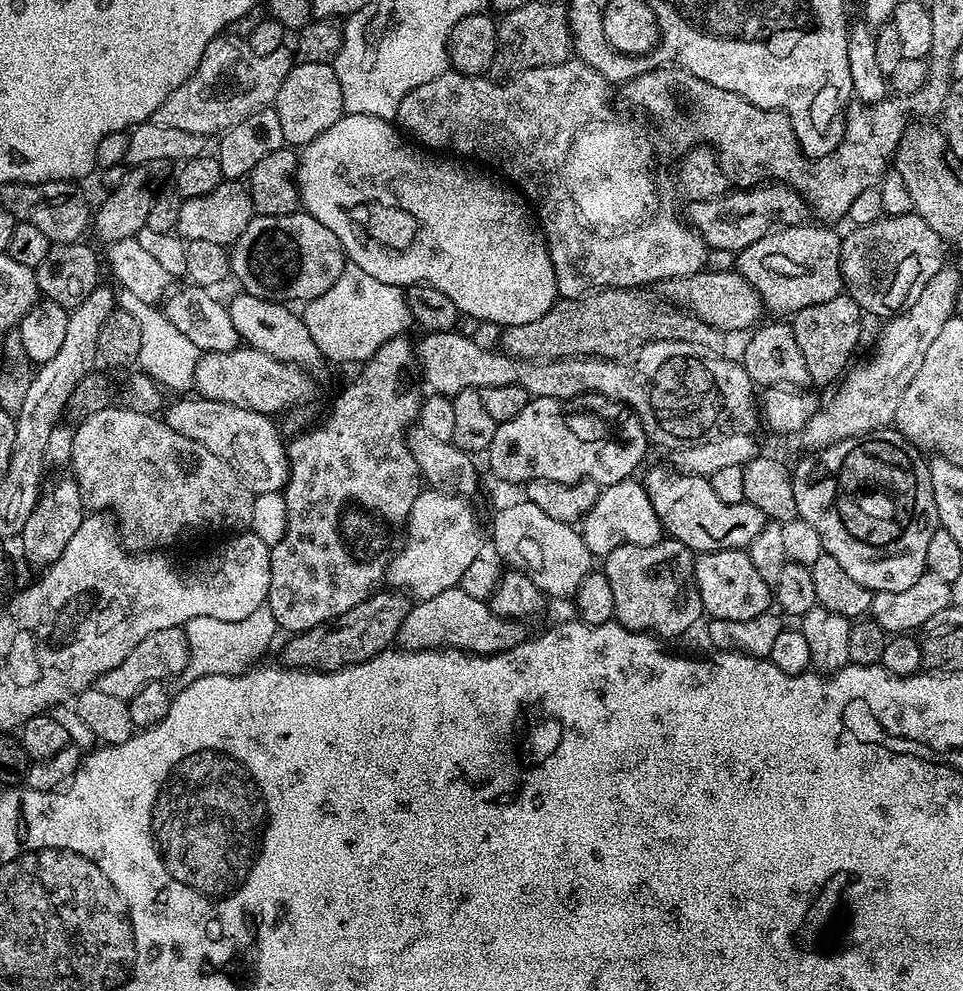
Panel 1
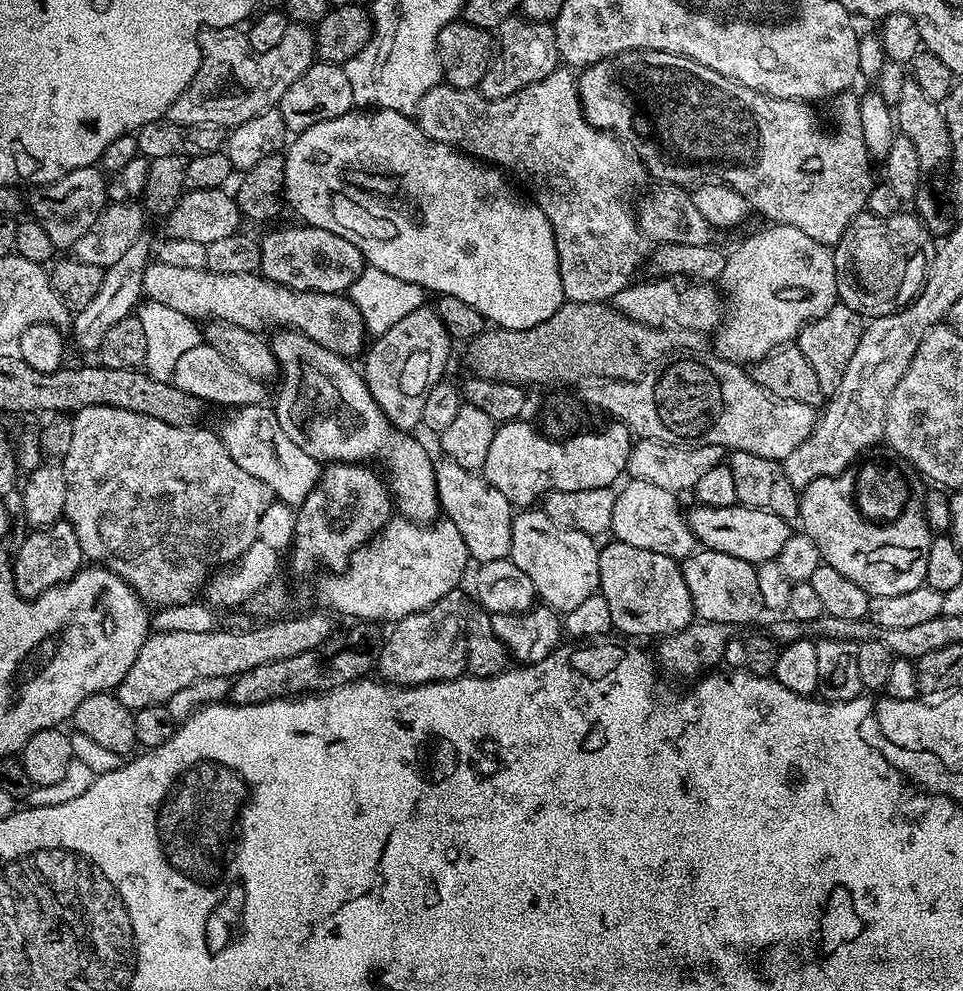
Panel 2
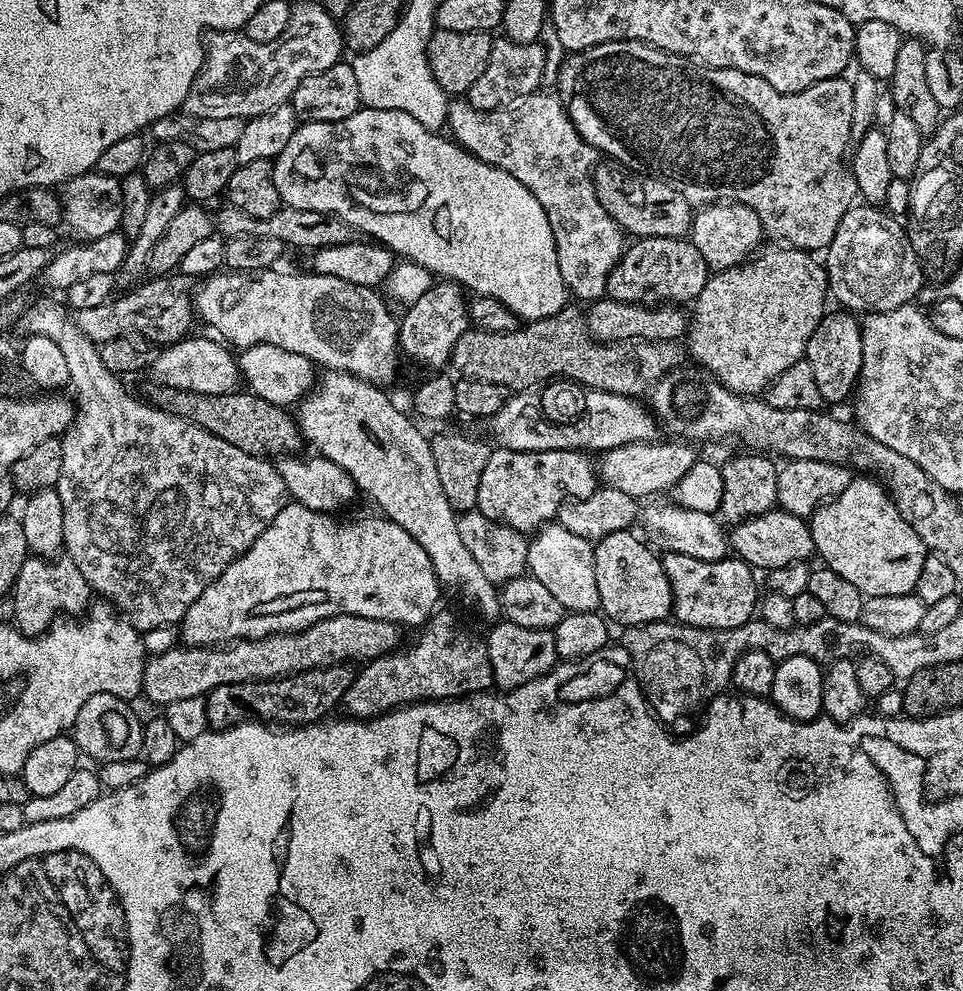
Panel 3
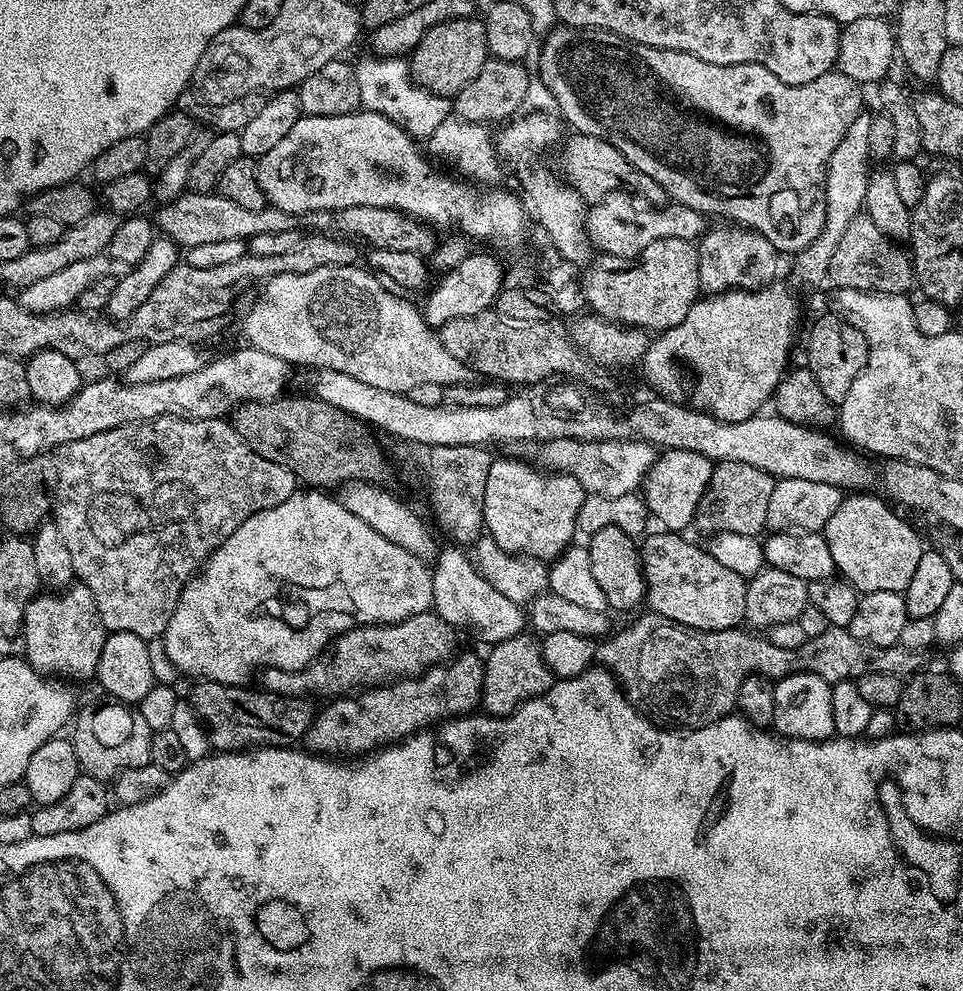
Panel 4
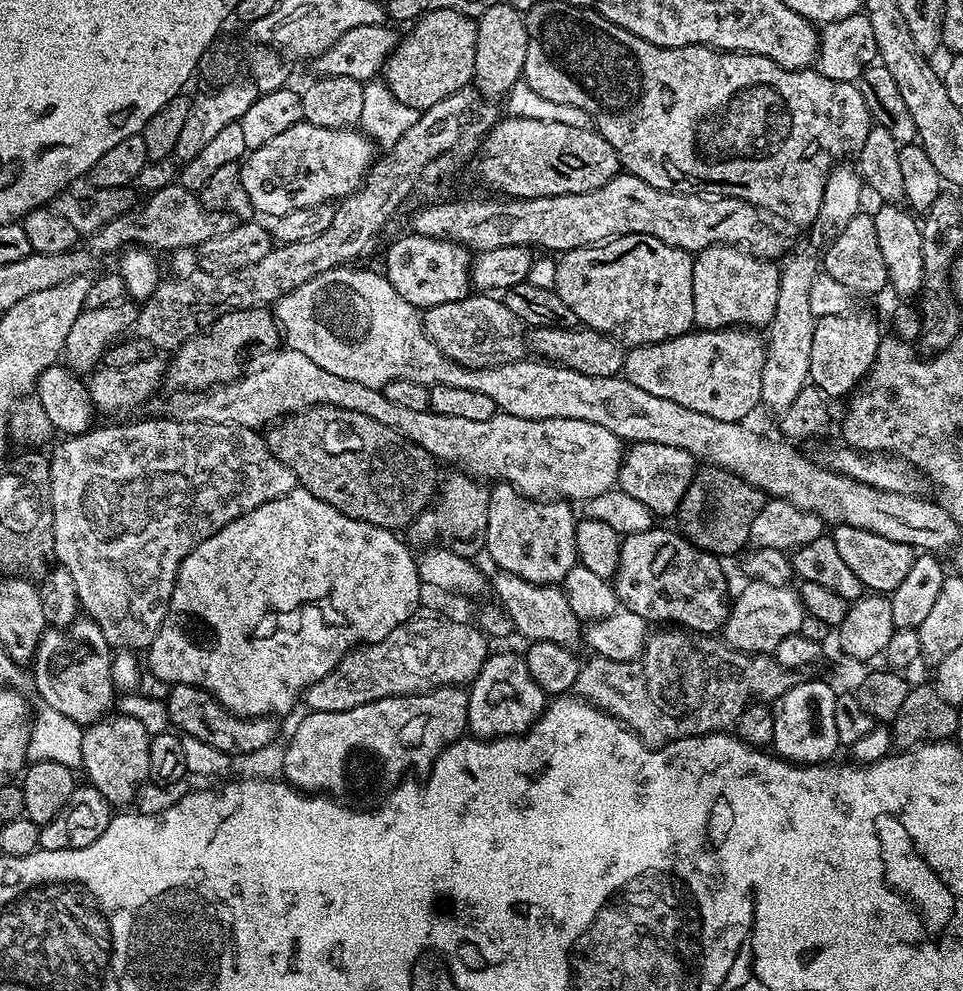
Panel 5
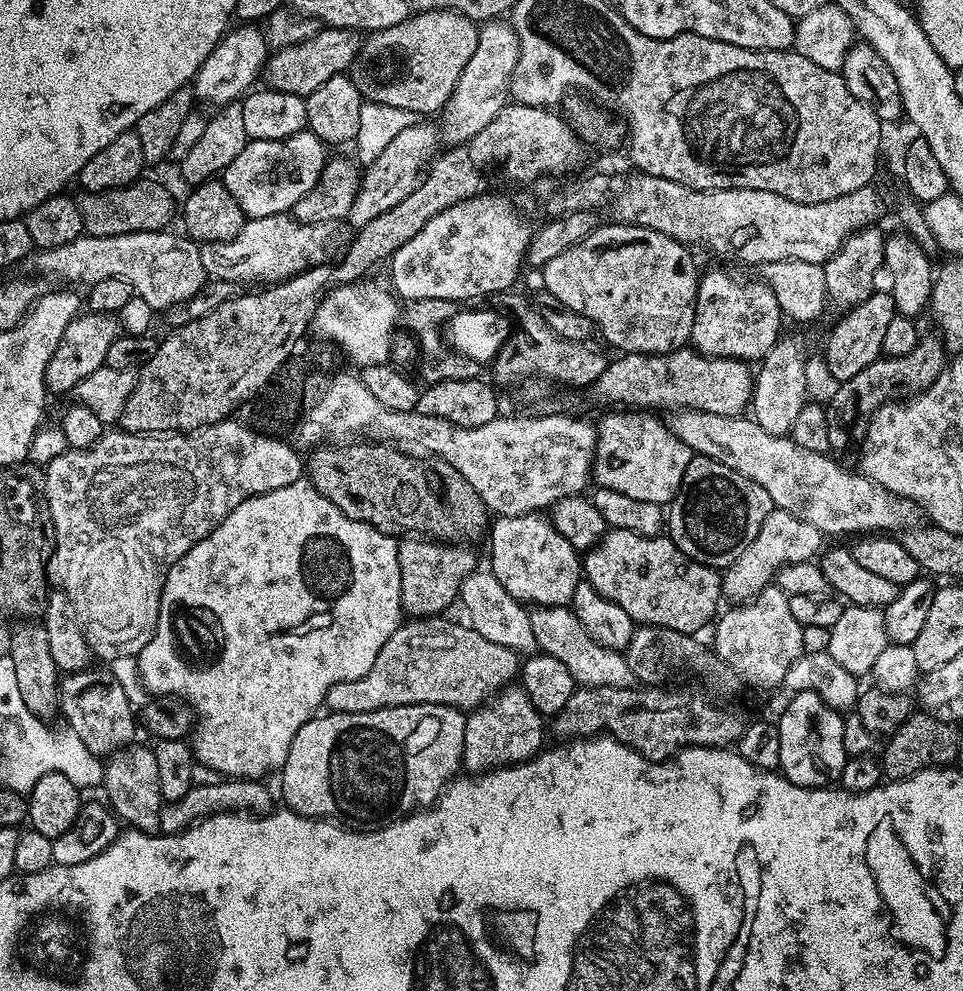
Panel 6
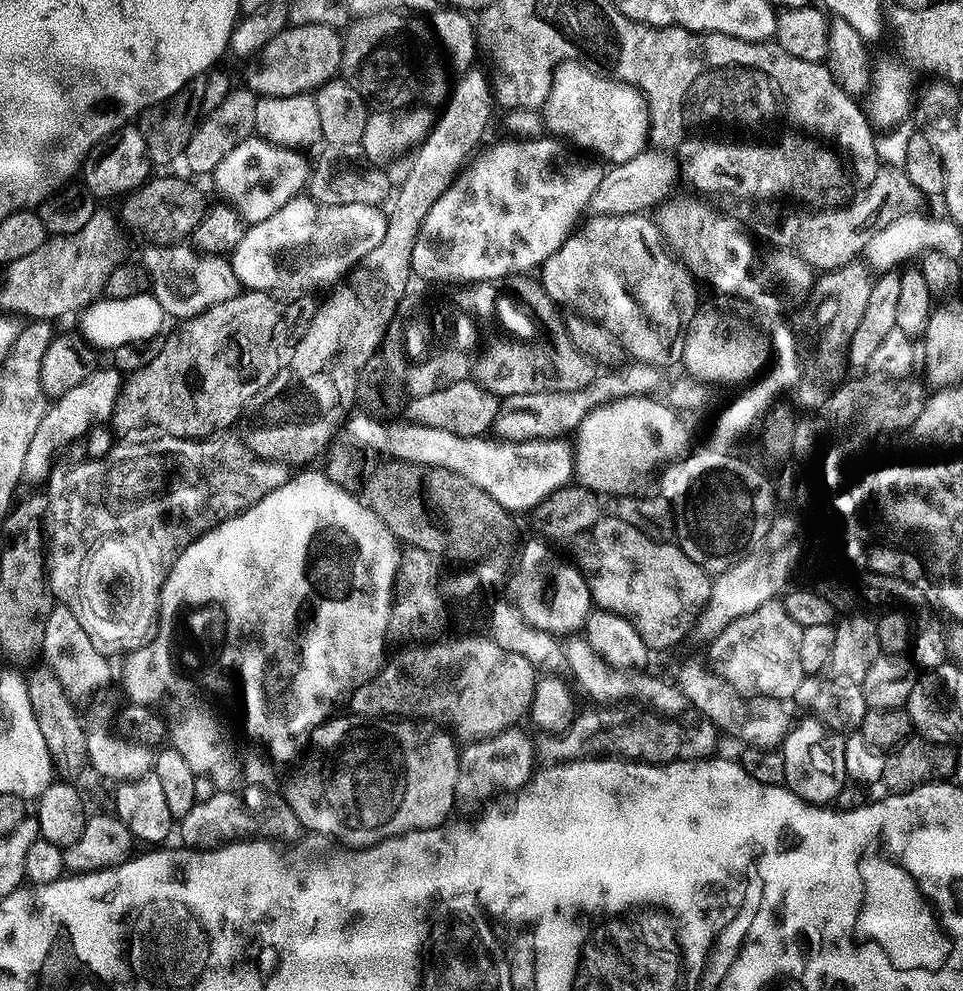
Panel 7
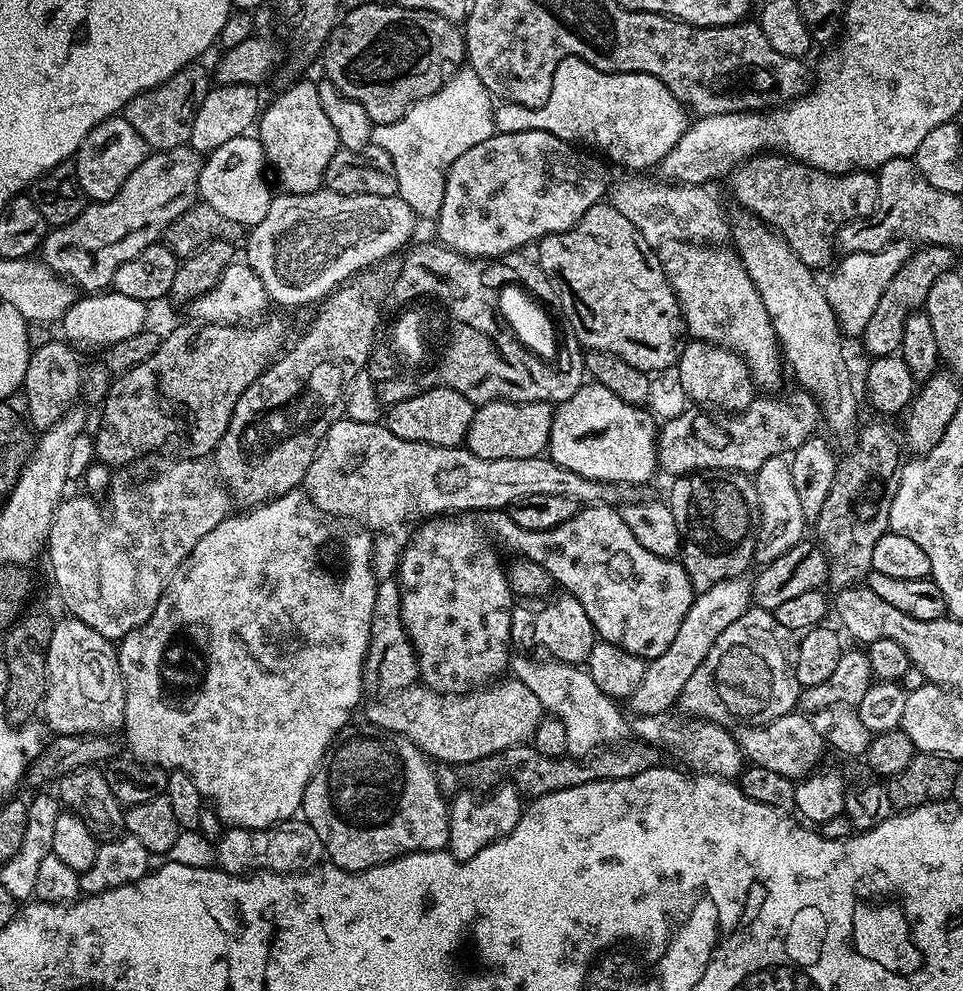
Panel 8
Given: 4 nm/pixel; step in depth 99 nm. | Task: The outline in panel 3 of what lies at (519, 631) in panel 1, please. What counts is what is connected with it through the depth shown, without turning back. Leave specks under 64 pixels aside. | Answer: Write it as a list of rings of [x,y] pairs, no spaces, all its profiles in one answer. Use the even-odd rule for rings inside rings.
[[[437,611],[419,632],[420,637],[409,648],[404,646],[387,652],[377,660],[367,661],[357,671],[342,701],[342,708],[348,711],[345,713],[349,717],[370,720],[405,704],[470,696],[493,687],[487,643],[470,629],[463,628],[450,613]]]

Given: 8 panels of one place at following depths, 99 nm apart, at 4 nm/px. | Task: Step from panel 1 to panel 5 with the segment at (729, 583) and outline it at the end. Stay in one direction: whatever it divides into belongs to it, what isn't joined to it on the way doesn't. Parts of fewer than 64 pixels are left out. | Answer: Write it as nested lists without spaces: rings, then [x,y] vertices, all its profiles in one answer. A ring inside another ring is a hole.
[[[654,526],[650,530],[642,530],[642,534],[630,534],[623,537],[620,541],[620,553],[618,554],[618,566],[616,567],[616,574],[614,577],[614,587],[616,590],[617,601],[633,617],[644,620],[657,620],[657,625],[660,626],[679,626],[690,632],[703,632],[705,634],[716,634],[723,629],[724,624],[728,620],[728,610],[730,607],[730,592],[728,596],[728,580],[724,577],[724,568],[722,565],[721,557],[714,556],[712,553],[702,550],[698,546],[691,544],[686,537],[679,531],[673,530],[671,532],[668,528],[660,528],[660,526]]]

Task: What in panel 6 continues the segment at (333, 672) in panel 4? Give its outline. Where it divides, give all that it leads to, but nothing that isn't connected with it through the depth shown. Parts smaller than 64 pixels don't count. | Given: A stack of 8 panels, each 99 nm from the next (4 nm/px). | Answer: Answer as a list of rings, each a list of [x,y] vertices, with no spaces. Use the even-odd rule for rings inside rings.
[[[426,616],[401,623],[400,628],[390,634],[386,646],[378,650],[378,658],[374,658],[370,674],[354,682],[338,682],[338,686],[330,686],[324,699],[327,711],[369,712],[407,704],[445,704],[451,708],[471,710],[480,707],[485,700],[517,679],[518,656],[511,648],[498,646],[498,642],[490,642],[490,638],[482,638],[482,634],[475,632],[467,623],[455,624],[444,619],[448,618]]]

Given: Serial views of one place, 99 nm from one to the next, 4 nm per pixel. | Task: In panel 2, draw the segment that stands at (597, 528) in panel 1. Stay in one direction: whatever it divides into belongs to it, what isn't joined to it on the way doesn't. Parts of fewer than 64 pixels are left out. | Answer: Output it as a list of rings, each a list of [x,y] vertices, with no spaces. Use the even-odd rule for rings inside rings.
[[[629,479],[627,483],[617,491],[614,502],[611,535],[619,543],[638,546],[638,550],[654,550],[654,554],[666,554],[679,561],[697,551],[696,535],[690,530],[685,509],[680,509],[676,501],[677,493],[645,480]]]

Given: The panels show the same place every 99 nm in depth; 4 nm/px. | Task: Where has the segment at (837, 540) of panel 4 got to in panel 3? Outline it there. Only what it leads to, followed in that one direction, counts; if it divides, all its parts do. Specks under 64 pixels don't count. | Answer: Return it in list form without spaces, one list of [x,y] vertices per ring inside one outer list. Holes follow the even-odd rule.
[[[857,475],[846,490],[820,504],[810,523],[815,555],[824,559],[823,567],[842,574],[864,597],[915,593],[922,562],[930,553],[922,538],[914,534],[914,526],[898,514],[898,506],[879,480]]]

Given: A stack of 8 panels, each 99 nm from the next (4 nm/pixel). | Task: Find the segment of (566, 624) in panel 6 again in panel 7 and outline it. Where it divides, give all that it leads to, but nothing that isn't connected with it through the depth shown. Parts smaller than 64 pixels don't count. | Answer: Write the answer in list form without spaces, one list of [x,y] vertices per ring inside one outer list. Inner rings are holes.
[[[572,638],[563,645],[564,663],[567,671],[572,671],[581,690],[593,700],[596,706],[620,706],[627,700],[633,700],[636,704],[645,704],[645,709],[659,714],[665,718],[680,718],[684,711],[689,711],[690,705],[685,694],[682,694],[676,686],[671,683],[663,684],[656,676],[647,676],[647,671],[623,672],[610,666],[594,650],[590,650],[587,640],[583,638]]]

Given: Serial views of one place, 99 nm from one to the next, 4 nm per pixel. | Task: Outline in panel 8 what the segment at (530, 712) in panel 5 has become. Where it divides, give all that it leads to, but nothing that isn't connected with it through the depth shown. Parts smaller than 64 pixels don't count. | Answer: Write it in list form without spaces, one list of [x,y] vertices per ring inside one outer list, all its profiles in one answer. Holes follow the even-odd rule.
[[[515,783],[500,784],[493,790],[489,796],[475,796],[472,792],[457,791],[456,797],[451,797],[450,807],[448,809],[448,817],[450,818],[450,838],[448,839],[447,851],[451,852],[455,860],[469,860],[474,858],[474,854],[478,854],[478,850],[486,850],[486,846],[490,846],[495,840],[500,840],[503,836],[509,836],[514,830],[514,826],[518,826],[520,814],[522,811],[522,792]]]

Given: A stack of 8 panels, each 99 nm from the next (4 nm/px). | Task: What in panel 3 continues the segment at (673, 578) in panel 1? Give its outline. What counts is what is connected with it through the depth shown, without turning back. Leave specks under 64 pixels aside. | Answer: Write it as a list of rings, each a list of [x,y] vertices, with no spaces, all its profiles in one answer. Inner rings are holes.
[[[629,530],[606,534],[606,538],[594,544],[594,578],[598,578],[599,611],[613,625],[649,624],[655,620],[668,620],[672,616],[672,591],[664,561],[634,533]]]

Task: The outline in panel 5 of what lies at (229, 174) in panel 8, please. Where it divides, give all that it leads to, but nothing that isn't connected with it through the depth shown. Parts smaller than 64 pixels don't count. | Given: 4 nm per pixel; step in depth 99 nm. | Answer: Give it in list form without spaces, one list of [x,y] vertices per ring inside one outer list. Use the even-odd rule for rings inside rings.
[[[301,122],[290,126],[290,130],[282,130],[282,134],[270,138],[270,142],[251,149],[240,164],[240,181],[253,209],[257,213],[265,212],[268,218],[275,218],[290,214],[290,210],[302,210],[302,206],[336,202],[355,192],[374,163],[372,148],[373,141],[356,128],[327,128]]]

